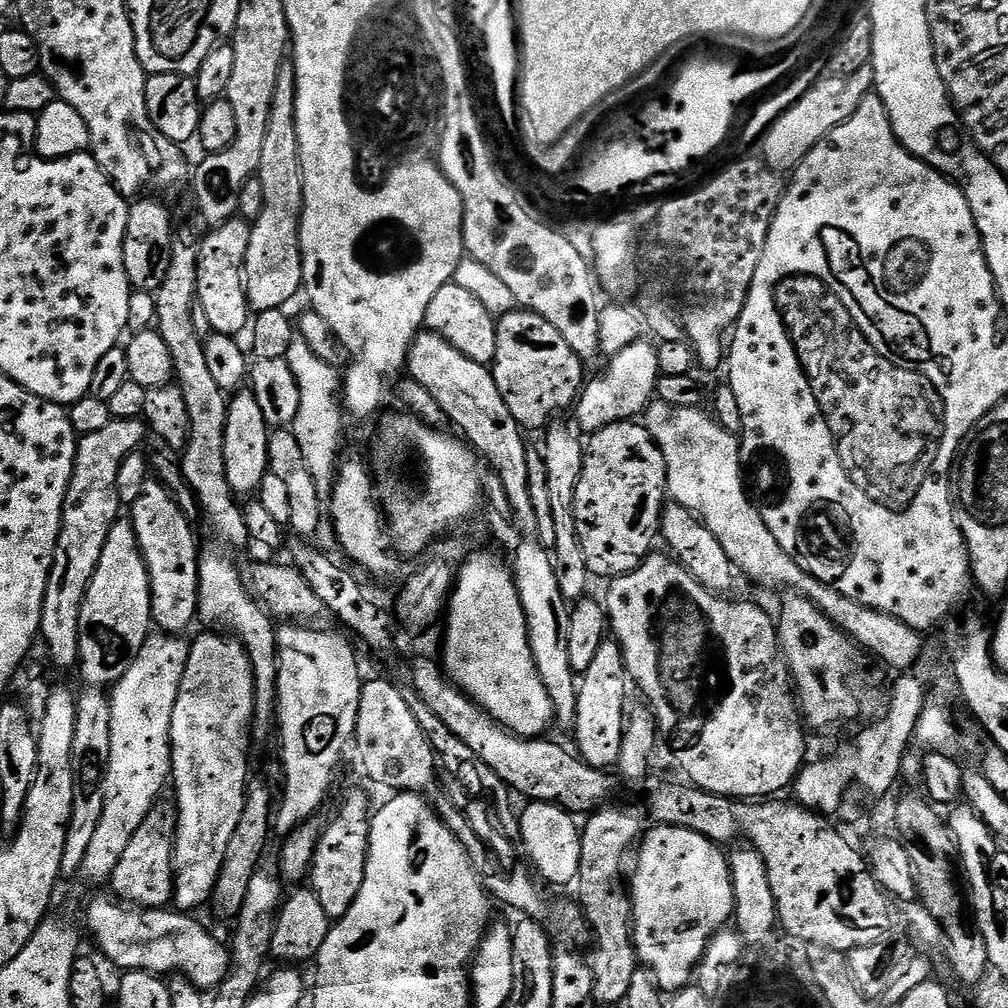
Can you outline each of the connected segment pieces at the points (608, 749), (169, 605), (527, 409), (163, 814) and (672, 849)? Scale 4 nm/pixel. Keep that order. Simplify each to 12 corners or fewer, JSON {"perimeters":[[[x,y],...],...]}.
{"perimeters":[[[605,639],[583,672],[574,725],[579,755],[620,759],[628,667]],[[156,478],[130,519],[159,631],[187,633],[200,602],[193,525]],[[536,312],[497,319],[490,371],[521,429],[547,429],[585,361]],[[157,802],[110,881],[121,901],[174,900],[176,810]],[[656,824],[630,876],[636,958],[693,983],[736,910],[717,841]]]}

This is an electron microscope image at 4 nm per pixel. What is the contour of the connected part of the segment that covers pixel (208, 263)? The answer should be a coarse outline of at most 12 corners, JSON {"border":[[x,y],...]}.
{"border":[[252,225],[199,241],[196,298],[213,332],[250,324],[244,259]]}

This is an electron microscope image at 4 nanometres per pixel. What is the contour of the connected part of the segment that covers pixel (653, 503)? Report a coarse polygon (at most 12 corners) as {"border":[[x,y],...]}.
{"border":[[640,422],[591,433],[574,494],[593,577],[660,536],[668,467]]}

